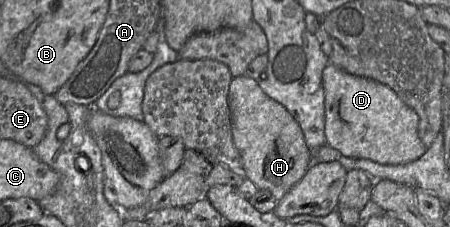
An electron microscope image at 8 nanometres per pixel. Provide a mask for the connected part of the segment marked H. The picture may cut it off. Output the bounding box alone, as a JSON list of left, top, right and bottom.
[228,75,314,202]

